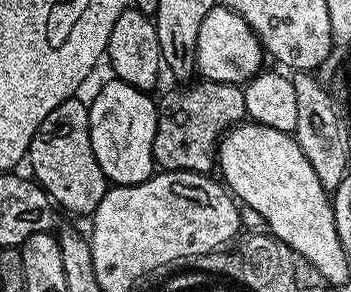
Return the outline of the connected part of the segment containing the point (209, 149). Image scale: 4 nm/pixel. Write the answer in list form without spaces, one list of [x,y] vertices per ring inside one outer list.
[[[203,80],[193,81],[192,84],[189,90],[172,90],[164,99],[159,99],[152,160],[160,170],[189,170],[199,174],[208,174],[211,166],[213,169],[217,165],[220,139],[232,127],[241,125],[248,118],[246,96],[240,86]]]

